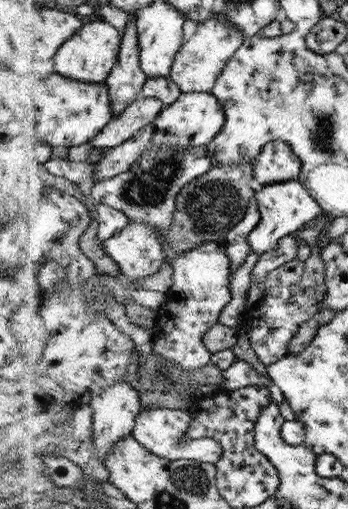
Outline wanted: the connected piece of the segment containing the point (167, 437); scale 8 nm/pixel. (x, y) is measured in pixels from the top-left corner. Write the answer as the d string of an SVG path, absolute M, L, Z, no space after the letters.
M156 408L143 411L137 420L133 435L153 453L165 458L175 460L197 460L203 463L216 464L223 458L225 451L221 441L213 438L188 437L192 423L192 413L189 410L176 410L170 408Z

